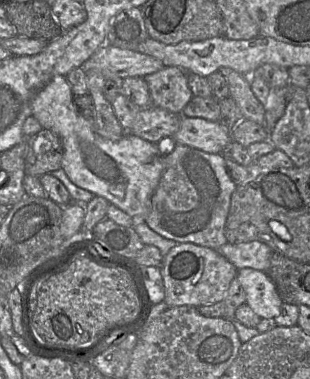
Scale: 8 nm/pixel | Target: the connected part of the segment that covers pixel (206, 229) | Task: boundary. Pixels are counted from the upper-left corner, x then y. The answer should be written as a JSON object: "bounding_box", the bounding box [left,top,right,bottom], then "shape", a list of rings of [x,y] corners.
{"bounding_box":[146,138,237,249],"shape":[[[163,138],[157,143],[164,156],[164,170],[151,200],[146,224],[164,238],[218,249],[225,243],[225,223],[231,195],[237,185],[229,175],[222,154],[212,154]]]}

